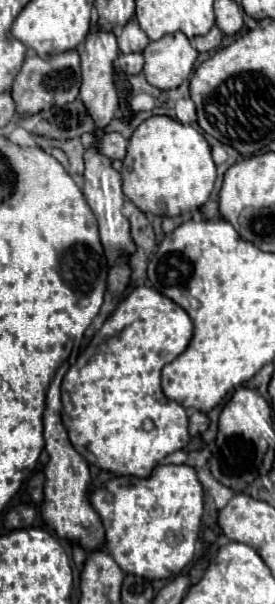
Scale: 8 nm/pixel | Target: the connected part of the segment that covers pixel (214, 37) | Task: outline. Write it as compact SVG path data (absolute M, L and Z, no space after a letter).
M212 27L206 35L200 35L200 37L194 37L192 39L192 47L198 51L198 53L208 53L208 51L214 51L218 49L222 43L222 31L218 27Z

